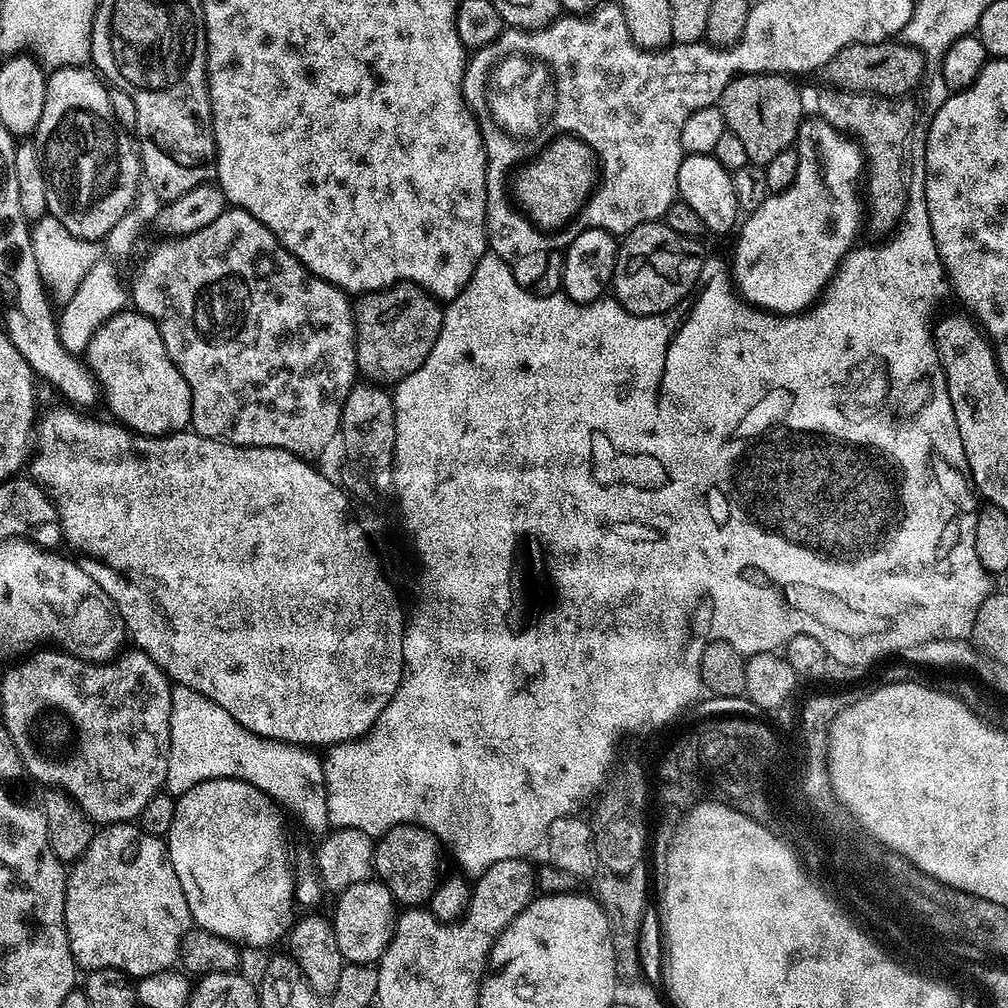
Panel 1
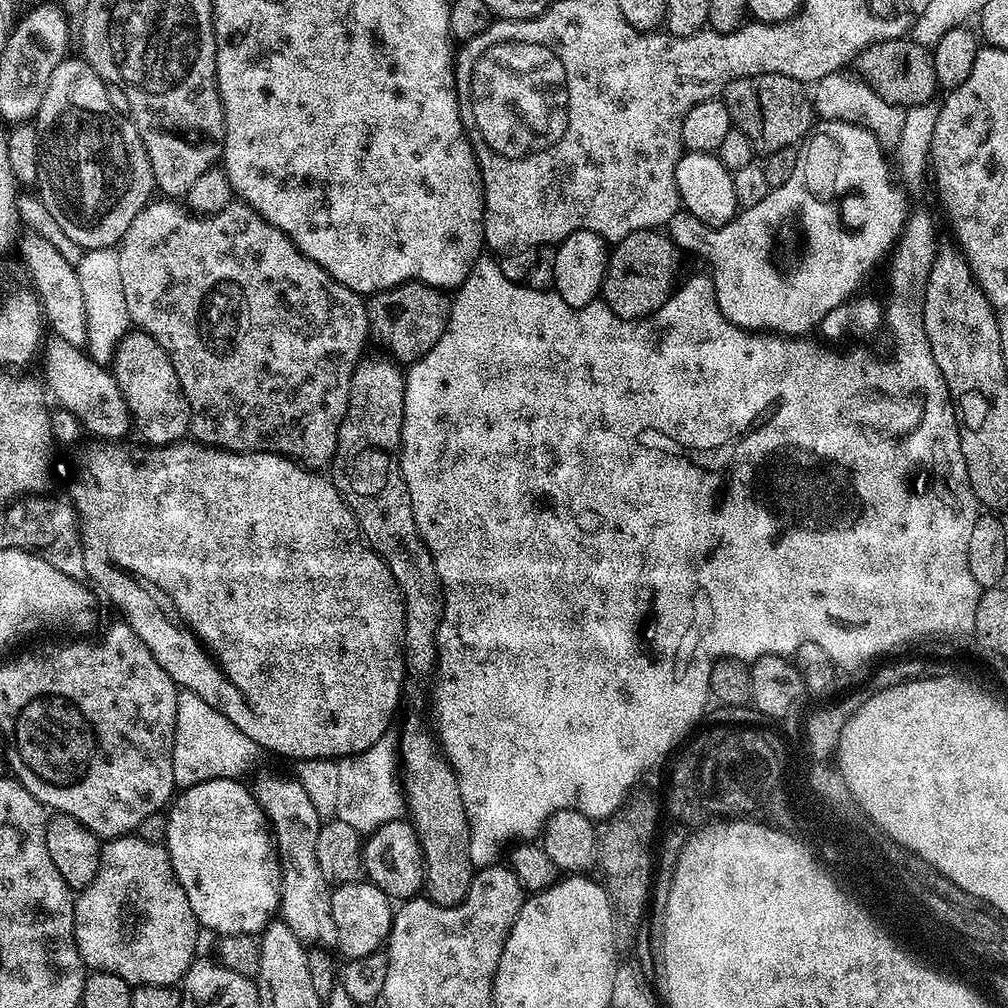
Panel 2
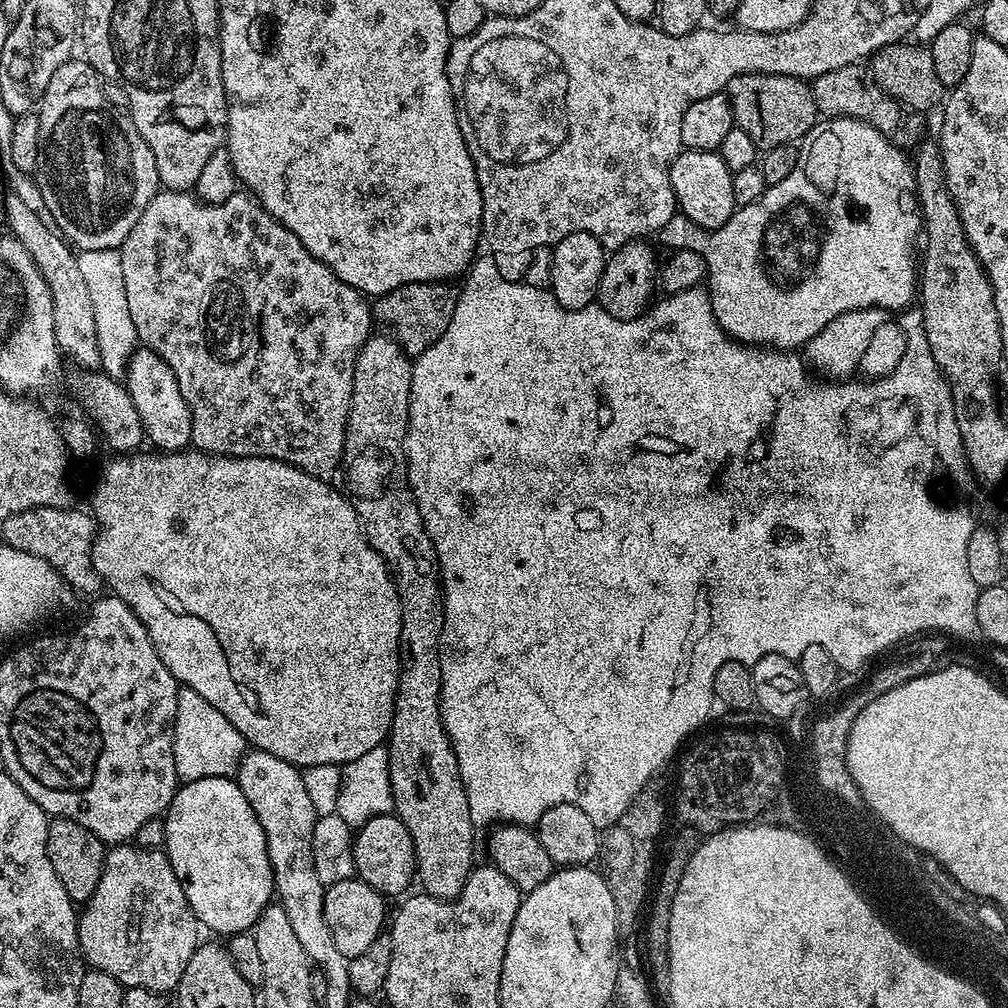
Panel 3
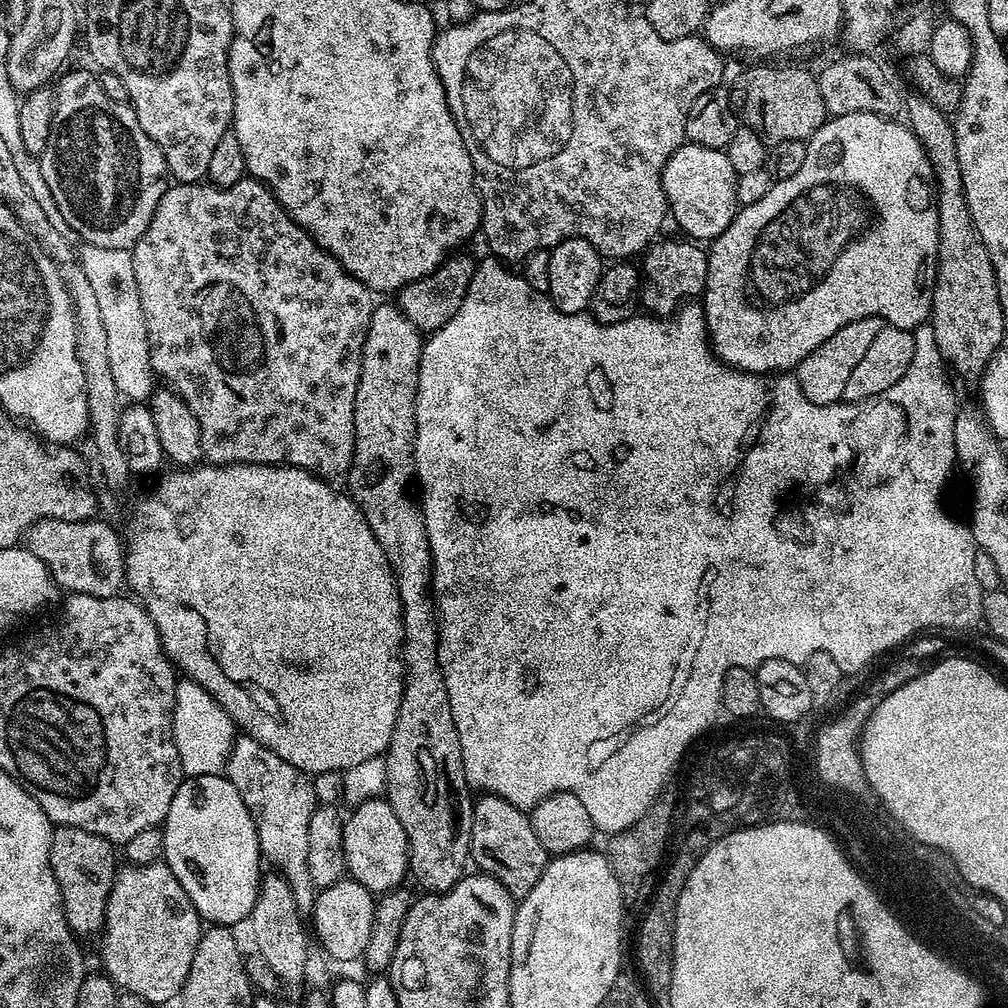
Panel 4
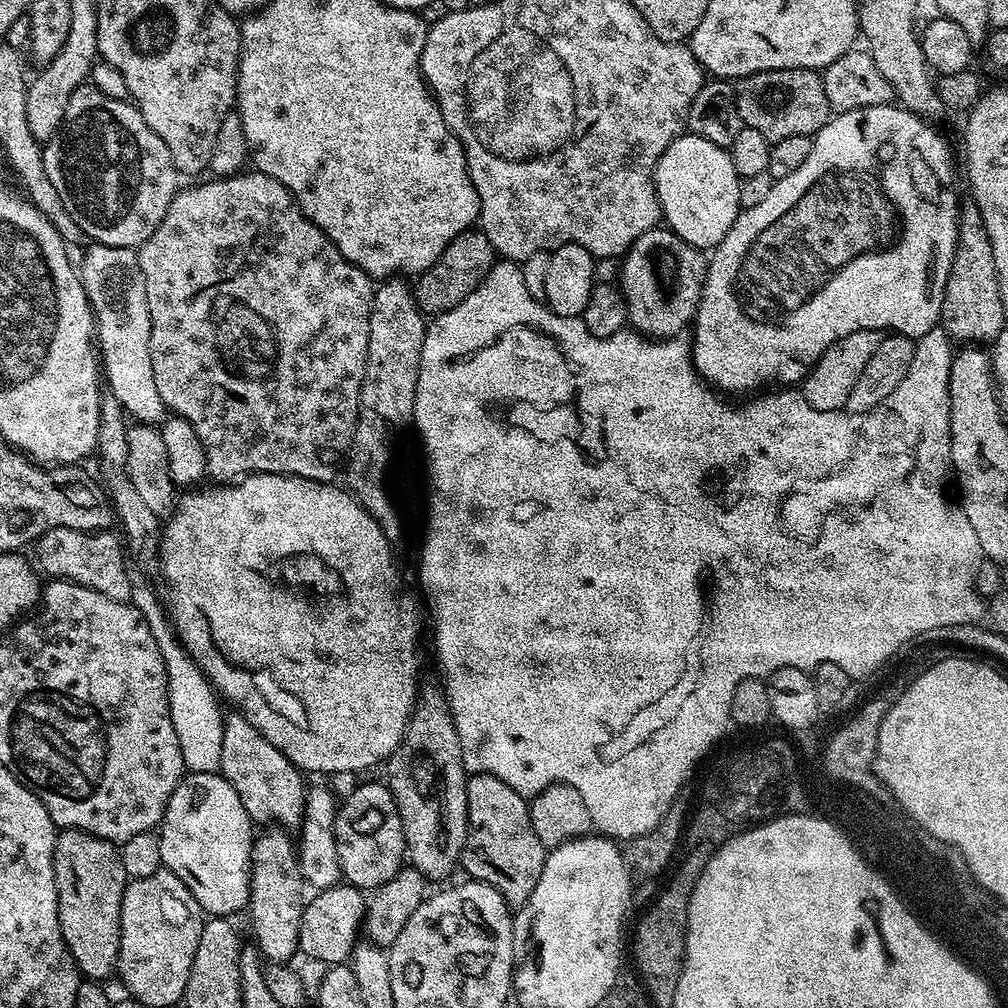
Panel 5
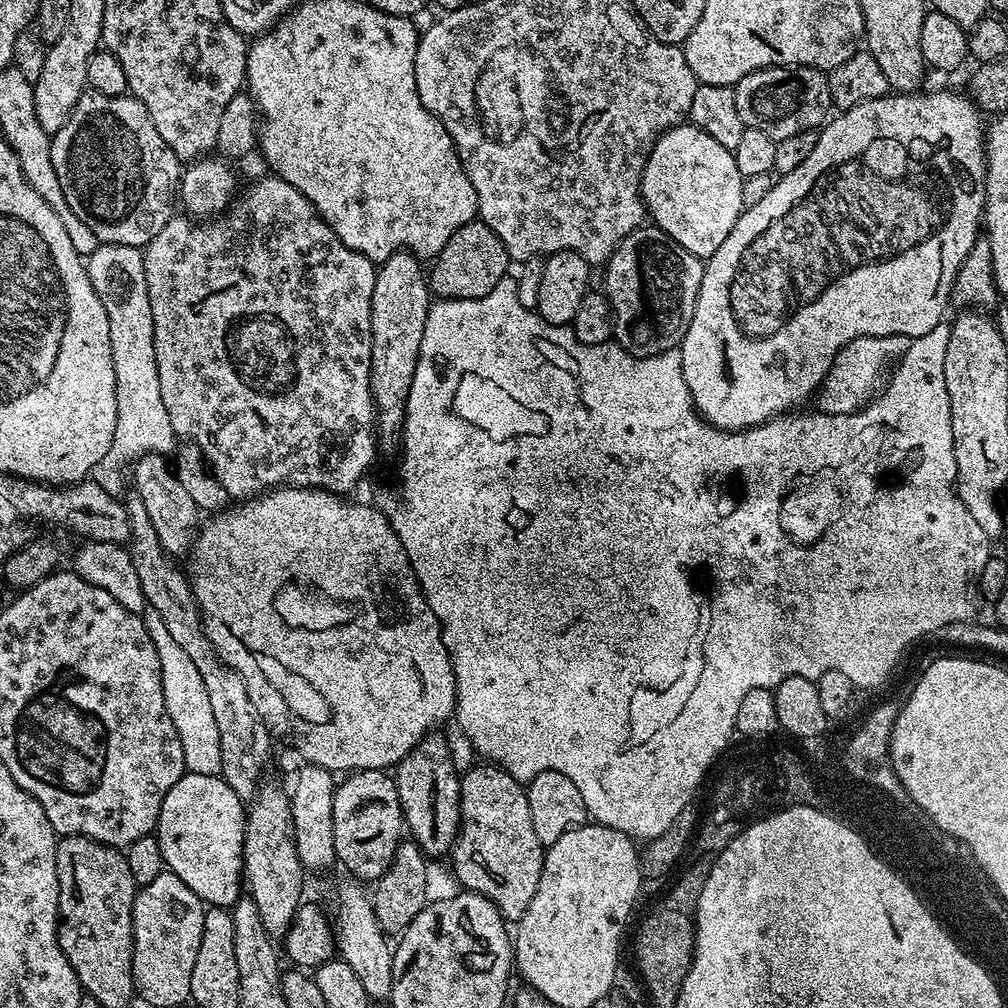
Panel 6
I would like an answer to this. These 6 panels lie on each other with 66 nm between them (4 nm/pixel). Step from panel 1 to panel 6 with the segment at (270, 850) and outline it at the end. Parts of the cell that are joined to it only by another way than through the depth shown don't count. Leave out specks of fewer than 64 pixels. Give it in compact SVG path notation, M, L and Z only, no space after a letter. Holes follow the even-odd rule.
M185 771L184 776L178 778L174 786L170 786L166 798L162 798L162 810L158 814L154 835L162 846L162 858L167 871L182 878L182 882L186 882L186 886L190 886L190 890L194 890L196 897L203 900L205 905L228 910L242 895L245 817L245 801L241 800L238 794L234 794L234 790L230 790L221 775Z

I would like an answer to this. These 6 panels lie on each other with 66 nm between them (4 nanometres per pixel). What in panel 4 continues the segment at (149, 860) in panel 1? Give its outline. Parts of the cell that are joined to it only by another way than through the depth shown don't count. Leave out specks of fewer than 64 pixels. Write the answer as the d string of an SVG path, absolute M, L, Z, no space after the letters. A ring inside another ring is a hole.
M157 862L121 867L106 902L104 926L99 937L103 975L109 976L120 992L138 994L138 998L146 998L146 1002L154 1006L167 1000L175 1001L184 989L186 974L190 974L190 962L194 962L194 950L198 950L201 931L202 921L194 902L190 902L186 890L182 890L182 882L174 878L167 864Z

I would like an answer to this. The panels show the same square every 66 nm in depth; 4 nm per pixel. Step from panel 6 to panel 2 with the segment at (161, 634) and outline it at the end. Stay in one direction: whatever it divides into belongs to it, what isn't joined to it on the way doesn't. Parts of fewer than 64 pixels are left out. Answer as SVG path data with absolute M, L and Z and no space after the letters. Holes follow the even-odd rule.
M177 691L174 726L174 782L183 790L211 780L240 780L262 756L262 750L226 714L193 692Z

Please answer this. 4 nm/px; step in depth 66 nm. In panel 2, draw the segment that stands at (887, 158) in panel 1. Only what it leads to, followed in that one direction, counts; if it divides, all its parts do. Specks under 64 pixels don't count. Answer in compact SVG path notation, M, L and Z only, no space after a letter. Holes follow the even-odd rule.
M841 70L834 74L826 74L826 78L815 81L814 87L811 89L810 99L815 115L821 120L841 120L847 124L857 124L866 130L870 130L870 134L874 134L874 138L880 143L880 147L885 150L895 150L898 146L898 138L902 138L902 122L904 121L905 109L898 104L886 102L886 98L878 98L878 94L874 94L874 90L870 90L870 86L861 82L859 79L847 76L847 71Z

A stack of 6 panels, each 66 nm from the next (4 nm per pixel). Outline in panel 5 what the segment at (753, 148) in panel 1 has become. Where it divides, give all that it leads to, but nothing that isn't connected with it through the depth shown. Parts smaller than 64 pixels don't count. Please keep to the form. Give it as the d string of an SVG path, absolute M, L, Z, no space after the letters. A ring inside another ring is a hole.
M811 68L770 70L743 77L736 88L736 105L744 127L759 130L773 142L795 136L813 137L833 115L826 102L824 77Z

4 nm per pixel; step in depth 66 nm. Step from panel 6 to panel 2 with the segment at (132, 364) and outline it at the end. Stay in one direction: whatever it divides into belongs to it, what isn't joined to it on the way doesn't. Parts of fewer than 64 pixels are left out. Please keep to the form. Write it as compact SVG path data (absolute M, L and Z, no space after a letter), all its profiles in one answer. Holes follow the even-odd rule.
M111 248L87 249L77 261L76 269L82 283L82 296L86 305L87 336L85 349L96 364L107 365L112 361L116 345L131 327L129 310L122 287L122 274L119 273L119 251Z

